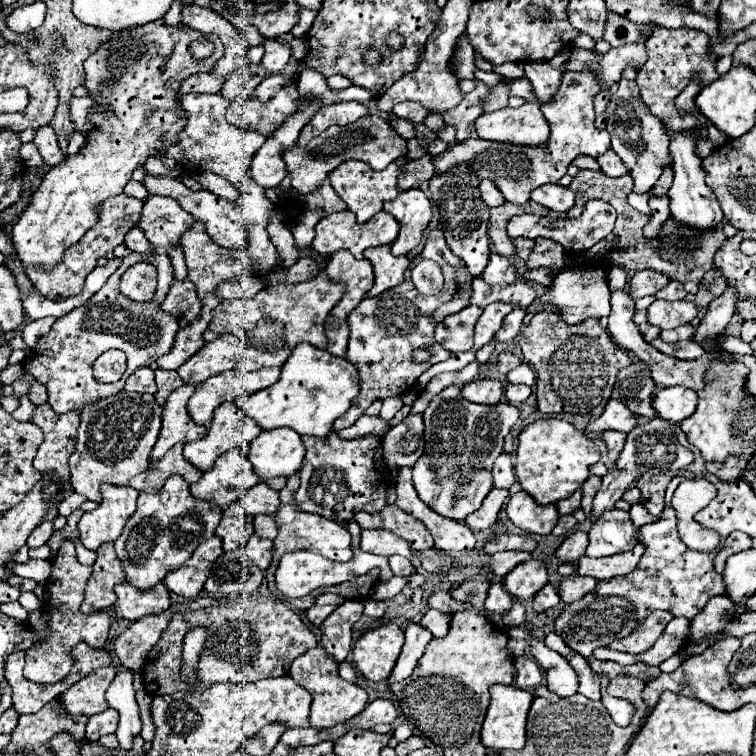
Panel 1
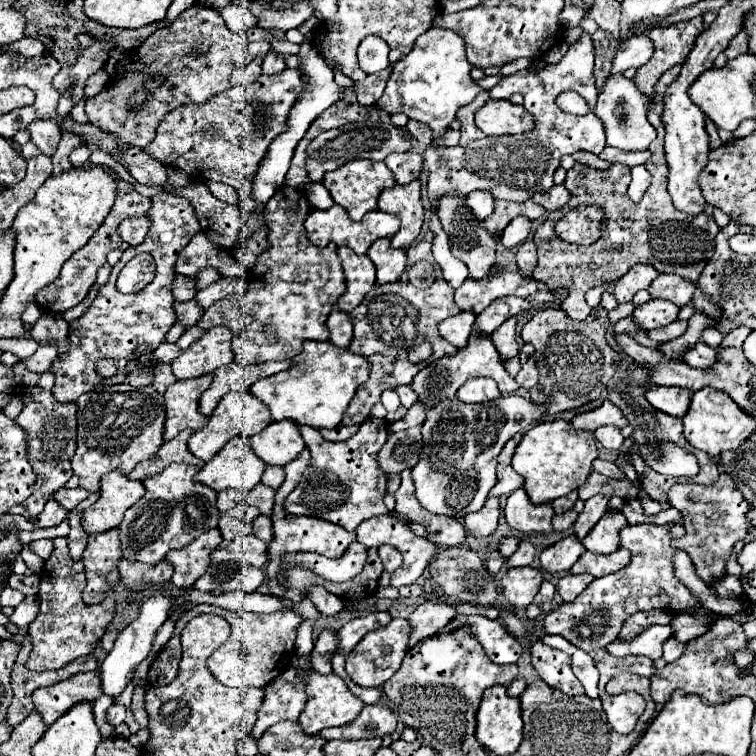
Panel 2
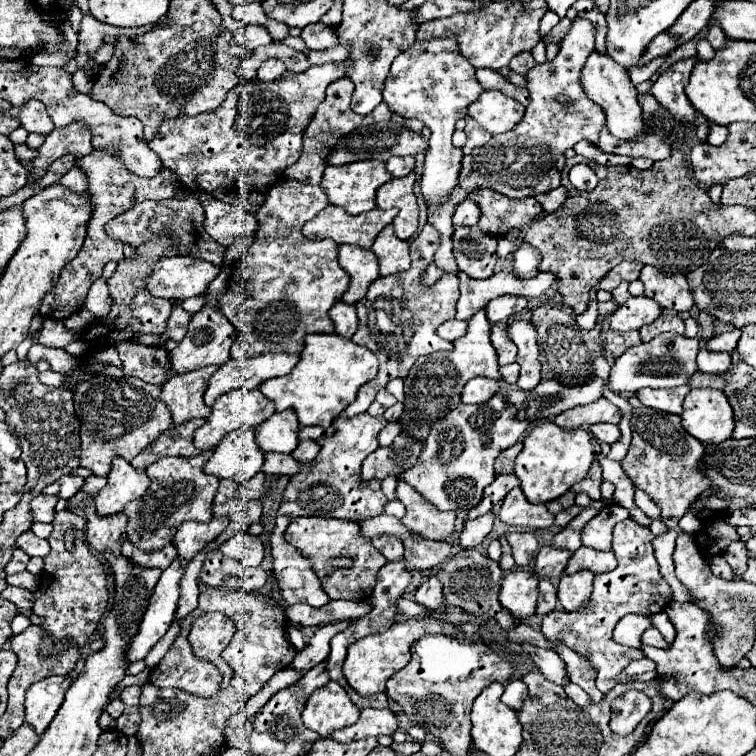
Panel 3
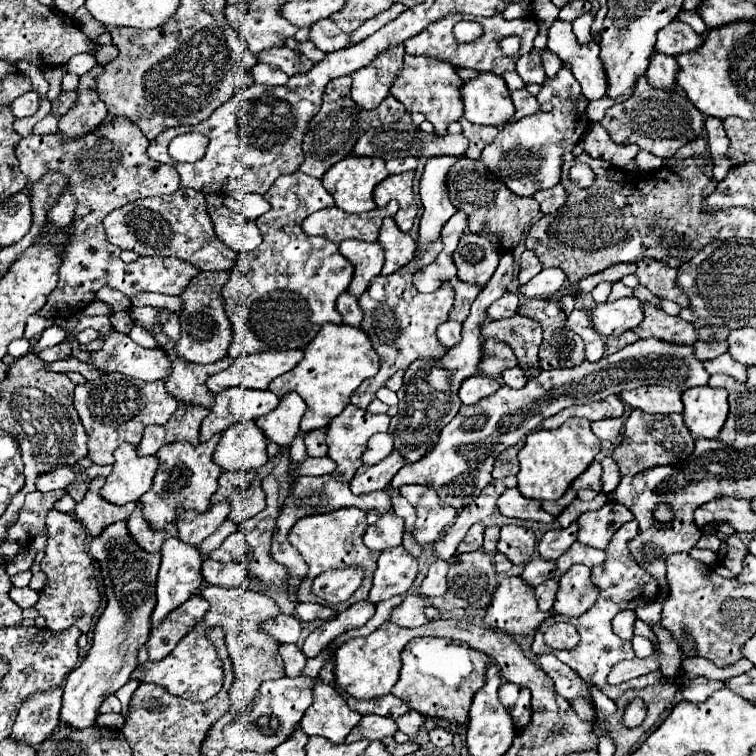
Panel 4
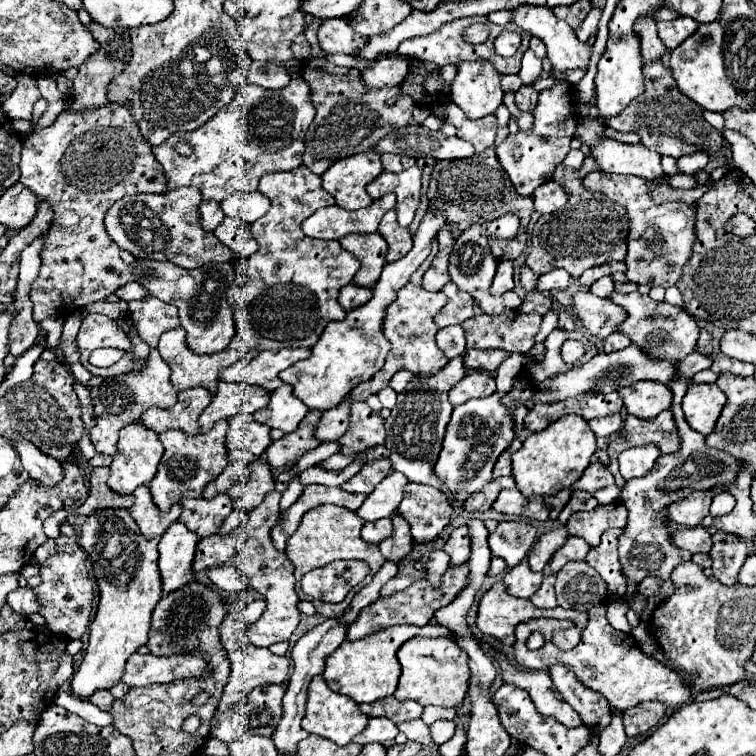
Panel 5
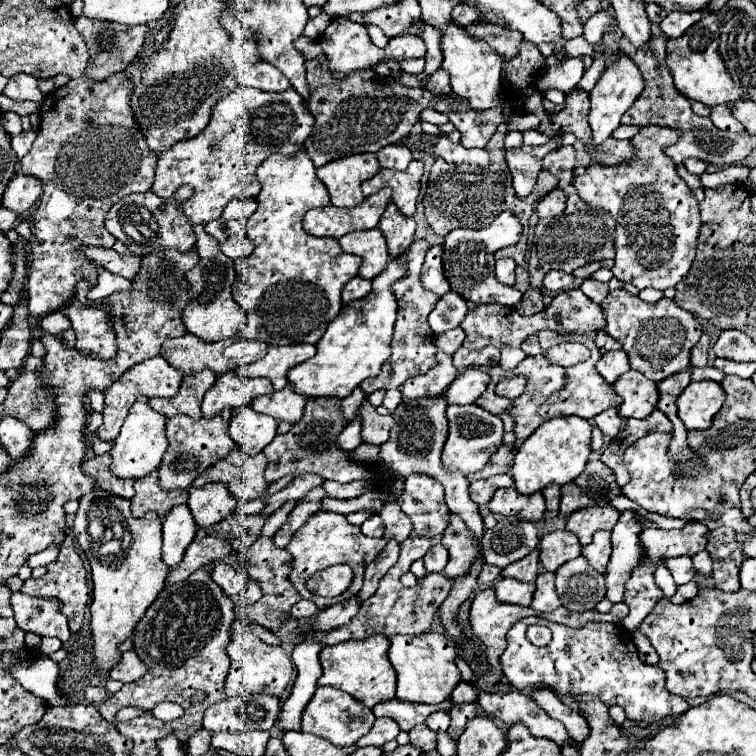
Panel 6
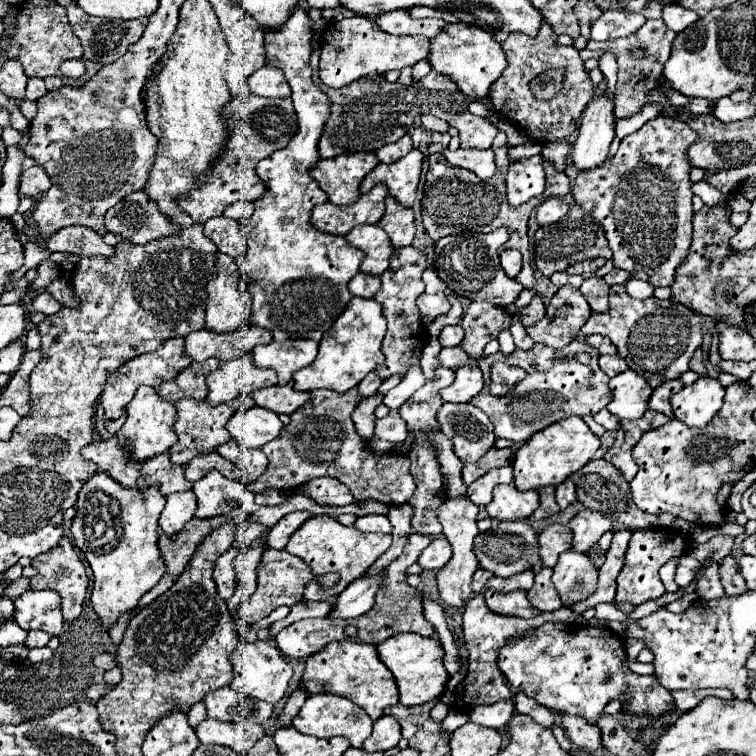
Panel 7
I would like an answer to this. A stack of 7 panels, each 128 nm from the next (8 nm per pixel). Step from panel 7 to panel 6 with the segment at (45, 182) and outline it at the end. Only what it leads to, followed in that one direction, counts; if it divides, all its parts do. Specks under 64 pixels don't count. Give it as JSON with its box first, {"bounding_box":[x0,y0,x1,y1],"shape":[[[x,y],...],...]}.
{"bounding_box":[2,174,44,214],"shape":[[[18,174],[10,180],[10,186],[4,192],[2,206],[14,210],[16,214],[22,214],[36,204],[36,200],[42,196],[42,190],[44,186],[40,184],[40,180],[36,180],[36,176]]]}

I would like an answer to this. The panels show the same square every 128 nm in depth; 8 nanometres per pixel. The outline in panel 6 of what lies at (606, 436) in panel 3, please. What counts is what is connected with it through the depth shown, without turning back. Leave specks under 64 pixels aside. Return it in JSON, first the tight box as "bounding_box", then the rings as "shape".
{"bounding_box":[594,408,622,436],"shape":[[[608,408],[608,410],[600,412],[598,416],[594,416],[594,422],[606,436],[616,436],[622,426],[622,420],[620,420],[616,408]]]}

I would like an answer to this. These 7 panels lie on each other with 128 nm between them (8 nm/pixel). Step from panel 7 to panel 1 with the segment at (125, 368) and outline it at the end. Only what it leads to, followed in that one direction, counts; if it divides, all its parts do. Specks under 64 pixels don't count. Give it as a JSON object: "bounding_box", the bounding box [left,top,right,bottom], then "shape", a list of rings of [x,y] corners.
{"bounding_box":[70,390,162,502],"shape":[[[122,390],[96,404],[86,404],[80,418],[76,450],[70,456],[70,482],[74,492],[100,502],[100,484],[108,482],[126,486],[132,476],[148,470],[150,452],[162,426],[162,406],[152,394]]]}

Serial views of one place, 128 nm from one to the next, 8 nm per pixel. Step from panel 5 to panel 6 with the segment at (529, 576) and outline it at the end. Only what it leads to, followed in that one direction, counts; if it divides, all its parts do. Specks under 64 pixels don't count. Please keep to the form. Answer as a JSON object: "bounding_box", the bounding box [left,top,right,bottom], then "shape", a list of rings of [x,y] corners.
{"bounding_box":[494,578,534,606],"shape":[[[500,578],[494,584],[496,590],[496,600],[504,604],[518,604],[518,606],[530,606],[532,594],[534,594],[534,584],[522,584],[510,578]]]}

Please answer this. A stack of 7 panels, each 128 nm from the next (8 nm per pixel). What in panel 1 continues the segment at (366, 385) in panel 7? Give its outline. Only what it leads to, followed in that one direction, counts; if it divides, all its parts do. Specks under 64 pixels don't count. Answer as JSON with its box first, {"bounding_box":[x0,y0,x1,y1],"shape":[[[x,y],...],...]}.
{"bounding_box":[266,474,352,574],"shape":[[[292,474],[288,478],[288,484],[280,490],[280,508],[278,512],[274,514],[276,518],[276,524],[278,524],[278,536],[274,540],[274,556],[272,556],[272,564],[268,566],[266,574],[274,574],[276,572],[276,566],[278,566],[278,560],[284,552],[292,552],[292,550],[312,550],[316,554],[322,554],[330,560],[336,560],[336,562],[346,562],[352,558],[352,550],[350,550],[350,534],[344,526],[336,524],[334,520],[328,520],[328,518],[320,518],[318,514],[306,514],[306,512],[300,512],[294,504],[294,492],[298,490],[298,484],[300,484],[300,474]]]}

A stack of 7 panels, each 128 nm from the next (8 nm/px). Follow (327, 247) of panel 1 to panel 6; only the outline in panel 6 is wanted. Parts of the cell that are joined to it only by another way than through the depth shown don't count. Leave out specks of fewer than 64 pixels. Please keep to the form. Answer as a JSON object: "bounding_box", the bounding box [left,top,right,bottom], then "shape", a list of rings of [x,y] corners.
{"bounding_box":[304,188,392,238],"shape":[[[382,188],[376,194],[368,196],[362,204],[354,208],[336,208],[336,206],[324,206],[314,208],[306,212],[304,216],[304,228],[312,236],[330,236],[340,238],[354,230],[368,230],[376,228],[380,216],[384,214],[392,190]]]}

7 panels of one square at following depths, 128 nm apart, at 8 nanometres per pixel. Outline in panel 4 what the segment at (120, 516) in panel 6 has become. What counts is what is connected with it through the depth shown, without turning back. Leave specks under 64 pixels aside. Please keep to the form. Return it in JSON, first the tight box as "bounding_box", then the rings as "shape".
{"bounding_box":[60,520,160,728],"shape":[[[126,520],[110,524],[100,536],[96,536],[96,540],[90,538],[88,554],[100,566],[106,590],[106,608],[94,626],[92,648],[84,662],[66,676],[60,722],[74,728],[92,726],[102,700],[130,680],[138,664],[136,654],[150,636],[150,618],[152,608],[156,606],[156,576],[160,566],[160,554],[144,552],[136,540],[132,540]]]}

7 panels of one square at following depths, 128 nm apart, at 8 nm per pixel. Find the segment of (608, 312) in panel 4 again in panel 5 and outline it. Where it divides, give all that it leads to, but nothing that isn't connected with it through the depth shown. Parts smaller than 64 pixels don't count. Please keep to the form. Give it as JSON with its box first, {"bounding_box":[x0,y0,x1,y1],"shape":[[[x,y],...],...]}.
{"bounding_box":[570,290,626,338],"shape":[[[578,290],[572,294],[570,312],[576,322],[592,336],[606,338],[626,318],[626,312],[608,298],[596,298],[590,292]]]}

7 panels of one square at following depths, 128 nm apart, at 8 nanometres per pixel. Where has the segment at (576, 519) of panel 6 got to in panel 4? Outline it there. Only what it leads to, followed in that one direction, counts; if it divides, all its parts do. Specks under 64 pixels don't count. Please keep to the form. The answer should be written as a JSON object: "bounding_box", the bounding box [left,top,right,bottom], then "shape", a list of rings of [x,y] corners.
{"bounding_box":[578,502,632,548],"shape":[[[606,502],[596,512],[584,512],[578,518],[578,542],[592,546],[592,548],[606,548],[616,528],[632,520],[632,512],[618,502]]]}

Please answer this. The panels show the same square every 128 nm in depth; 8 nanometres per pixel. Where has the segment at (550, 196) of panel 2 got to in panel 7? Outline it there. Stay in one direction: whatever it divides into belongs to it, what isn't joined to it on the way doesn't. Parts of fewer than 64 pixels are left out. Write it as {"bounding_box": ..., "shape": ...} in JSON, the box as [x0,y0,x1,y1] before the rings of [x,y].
{"bounding_box":[536,198,568,226],"shape":[[[550,198],[546,202],[540,204],[538,212],[536,212],[536,222],[538,226],[546,226],[546,224],[554,224],[558,220],[562,220],[568,214],[568,204],[566,200],[560,198]]]}

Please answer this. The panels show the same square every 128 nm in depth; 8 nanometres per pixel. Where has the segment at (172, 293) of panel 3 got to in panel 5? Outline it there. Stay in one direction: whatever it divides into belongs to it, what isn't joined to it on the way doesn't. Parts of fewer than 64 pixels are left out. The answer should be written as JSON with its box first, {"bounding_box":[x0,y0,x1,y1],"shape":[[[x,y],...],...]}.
{"bounding_box":[20,100,166,324],"shape":[[[68,100],[64,112],[60,112],[52,126],[36,130],[24,140],[20,172],[20,182],[32,188],[32,192],[48,202],[48,206],[54,210],[52,226],[44,236],[44,252],[40,254],[42,268],[30,290],[30,298],[34,302],[34,320],[38,320],[38,324],[50,316],[66,318],[84,304],[104,300],[126,282],[138,280],[132,266],[126,266],[120,260],[118,244],[106,234],[104,214],[122,196],[166,192],[166,180],[164,170],[152,156],[152,146],[142,138],[130,114],[128,102],[108,102],[104,108],[84,108],[84,112],[72,112],[72,100]]]}

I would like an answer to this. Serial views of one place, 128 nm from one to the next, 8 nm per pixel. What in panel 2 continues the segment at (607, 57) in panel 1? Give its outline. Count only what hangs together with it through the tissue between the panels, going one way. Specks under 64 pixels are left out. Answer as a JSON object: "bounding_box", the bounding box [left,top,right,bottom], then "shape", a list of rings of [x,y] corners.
{"bounding_box":[612,36,654,72],"shape":[[[634,36],[632,40],[626,40],[620,44],[616,56],[614,56],[614,64],[612,64],[612,72],[624,72],[626,68],[640,68],[644,66],[654,52],[654,44],[648,36]]]}

